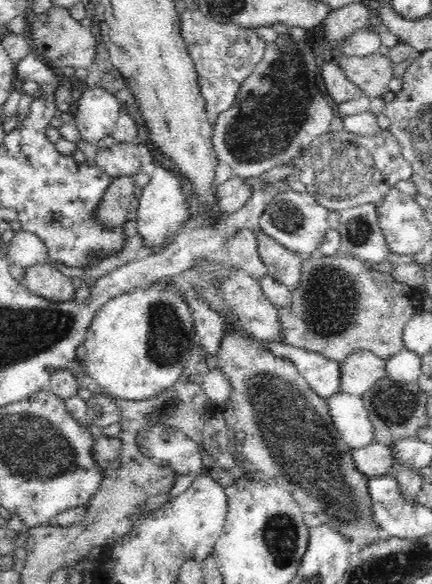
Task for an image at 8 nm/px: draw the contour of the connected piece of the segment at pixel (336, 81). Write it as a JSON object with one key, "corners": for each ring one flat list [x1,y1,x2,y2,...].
{"corners":[[323,64,321,76,329,96,338,105,364,95,361,88,353,84,337,64]]}

